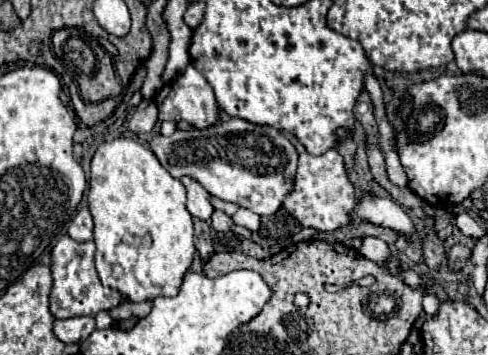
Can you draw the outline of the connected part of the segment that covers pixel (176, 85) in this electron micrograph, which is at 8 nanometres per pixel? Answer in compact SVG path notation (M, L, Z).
M191 63L183 69L183 73L173 83L163 85L163 89L155 93L153 101L159 109L159 121L185 119L195 129L207 129L207 127L213 127L219 123L219 105L217 105L215 93L211 89L211 85L207 83L207 79Z

